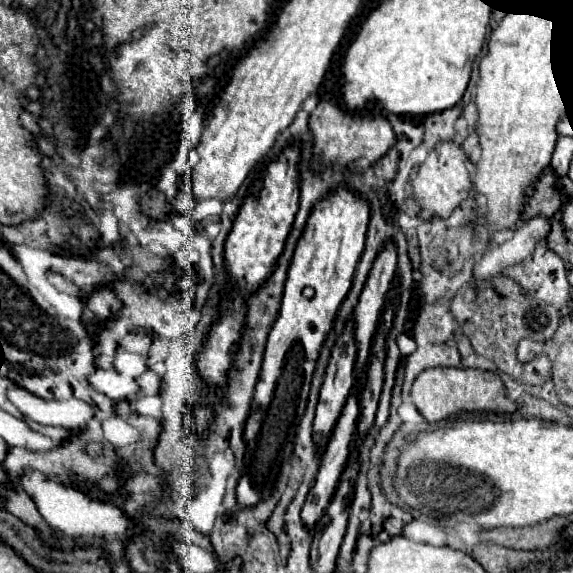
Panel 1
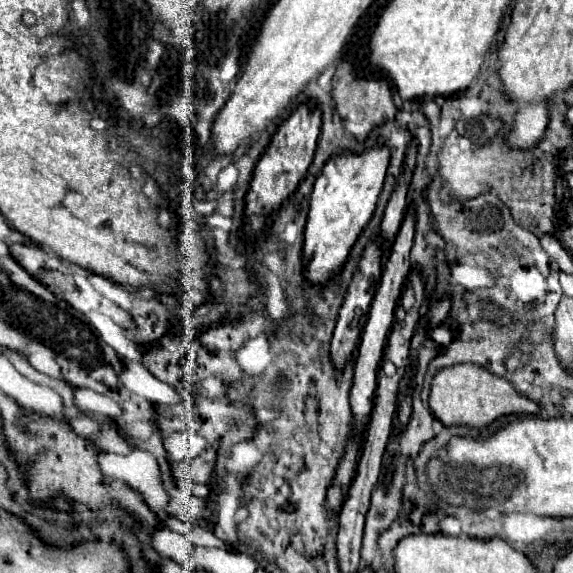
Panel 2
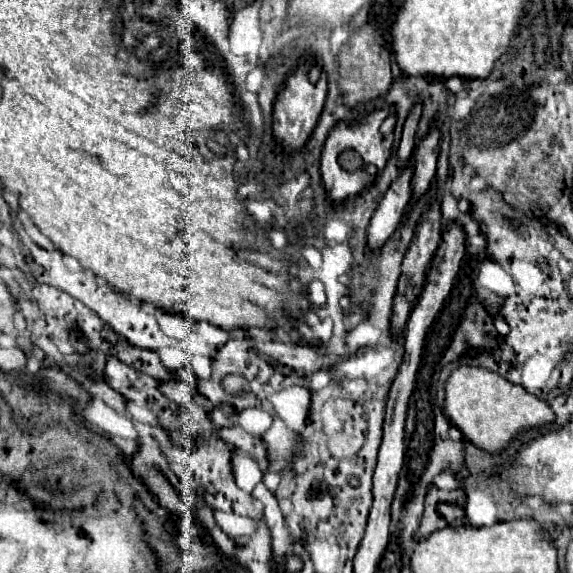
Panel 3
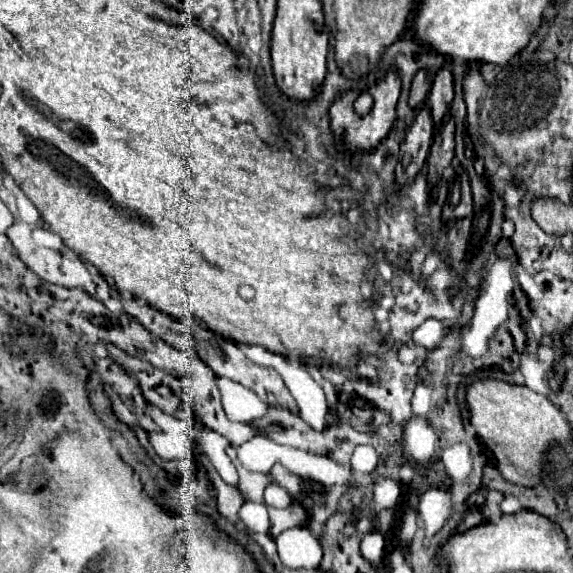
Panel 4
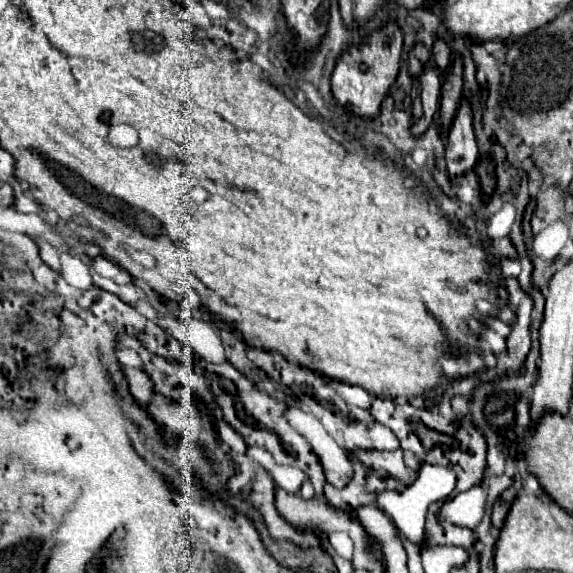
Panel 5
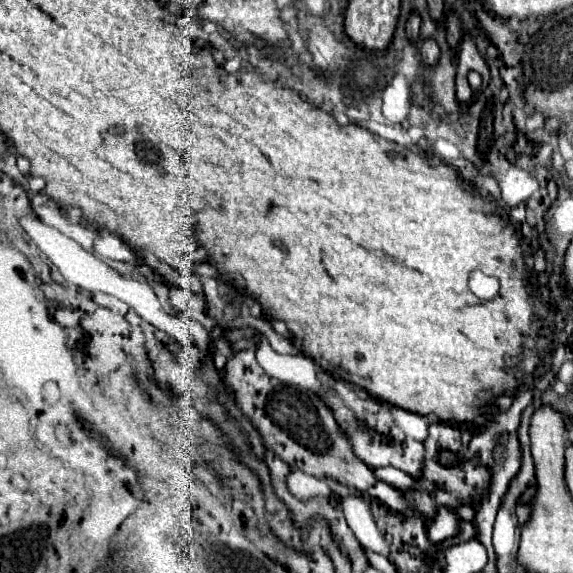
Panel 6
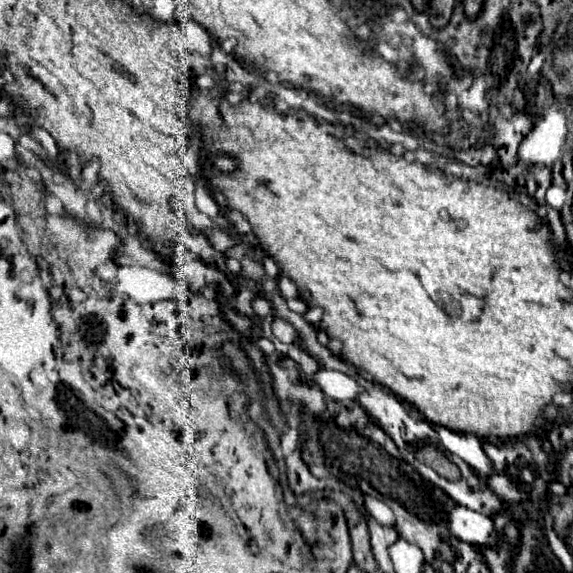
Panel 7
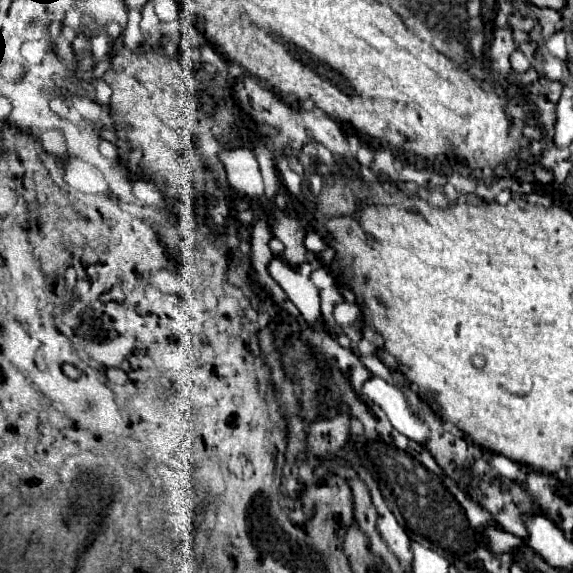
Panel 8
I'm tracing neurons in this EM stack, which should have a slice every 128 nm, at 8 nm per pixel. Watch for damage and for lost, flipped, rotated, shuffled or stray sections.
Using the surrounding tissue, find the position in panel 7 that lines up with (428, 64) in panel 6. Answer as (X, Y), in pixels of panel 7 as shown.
(434, 59)

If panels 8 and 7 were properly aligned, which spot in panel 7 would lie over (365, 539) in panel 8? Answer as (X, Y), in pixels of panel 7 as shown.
(373, 544)

